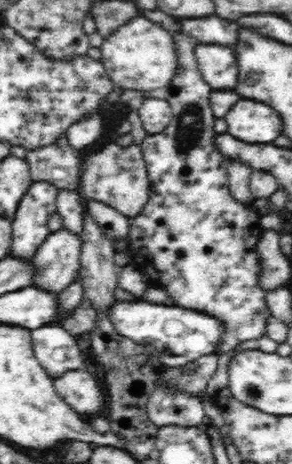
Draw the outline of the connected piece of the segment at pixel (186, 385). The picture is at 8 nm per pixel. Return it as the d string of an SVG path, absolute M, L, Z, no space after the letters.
M216 353L200 356L187 364L180 367L167 367L158 374L157 381L163 383L175 383L181 389L185 389L189 393L195 393L196 396L203 397L203 392L207 390L209 380L217 370Z

